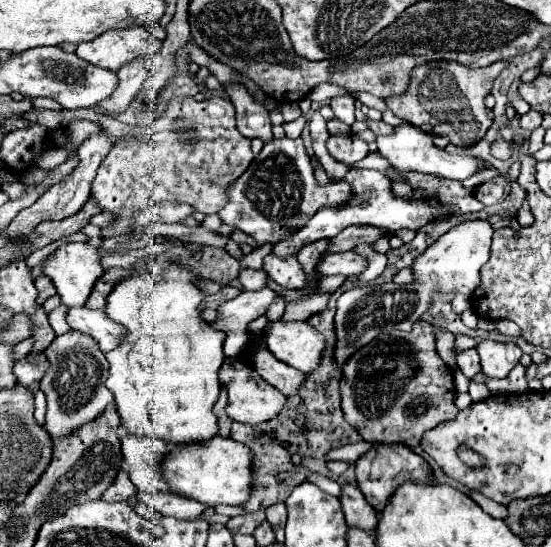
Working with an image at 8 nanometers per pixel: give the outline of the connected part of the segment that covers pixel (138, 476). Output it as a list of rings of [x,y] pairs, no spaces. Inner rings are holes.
[[[123,433],[121,451],[123,451],[125,465],[129,467],[129,477],[137,489],[149,491],[149,493],[171,491],[163,481],[163,475],[159,469],[163,455],[169,451],[163,439]]]

